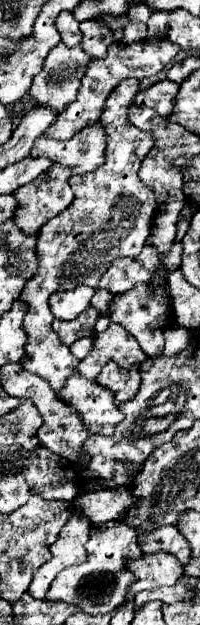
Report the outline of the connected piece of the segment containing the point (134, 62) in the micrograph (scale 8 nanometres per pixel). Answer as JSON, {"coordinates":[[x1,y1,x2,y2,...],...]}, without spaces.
{"coordinates":[[167,38,155,40,155,42,141,40,141,42,133,42,133,44,113,42,109,46,105,58,89,62,89,68,85,72,85,80,81,80,81,88,79,88,77,98,73,100,73,104,69,104,69,108,65,108,65,112,61,112,57,116,57,120,47,128,47,132,43,136,45,138,57,138,57,140,69,140,69,136,73,136,75,132,79,132,87,124,95,124,103,112,103,106,105,106,109,92,121,80,125,80,125,78,139,78,141,80,141,78,155,76,177,56,177,52,179,52,177,44,169,42]]}

